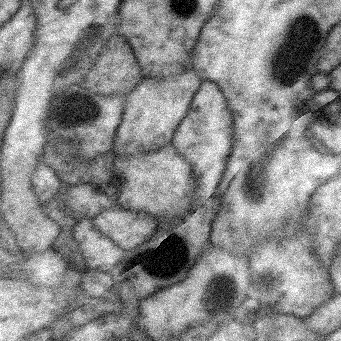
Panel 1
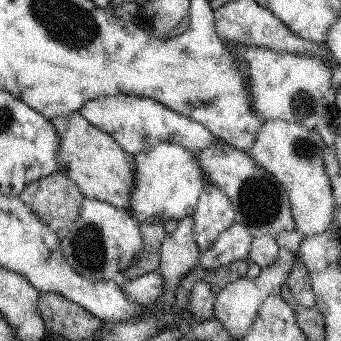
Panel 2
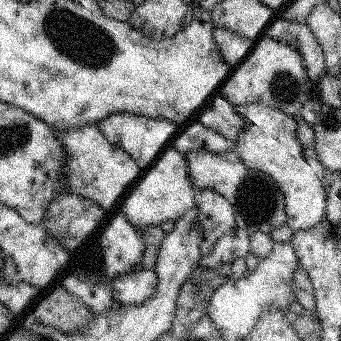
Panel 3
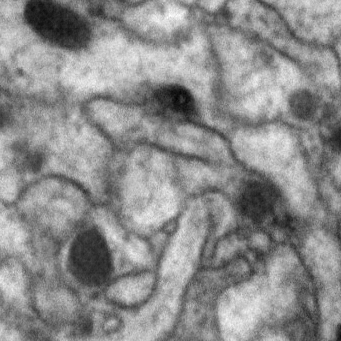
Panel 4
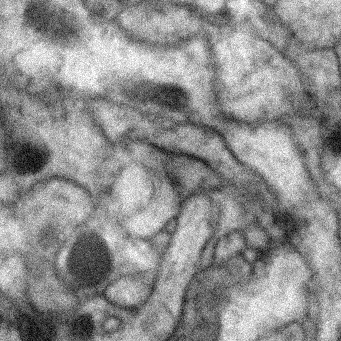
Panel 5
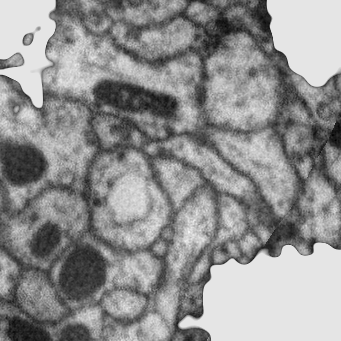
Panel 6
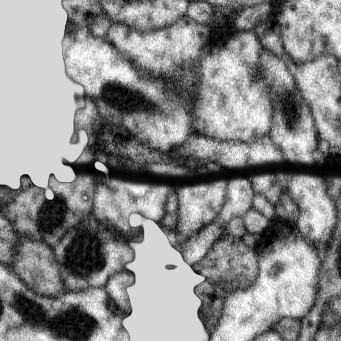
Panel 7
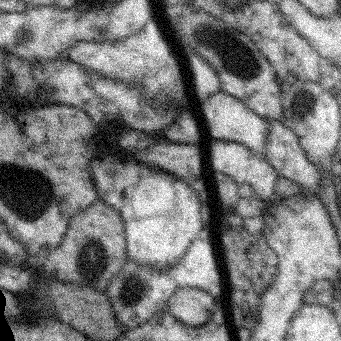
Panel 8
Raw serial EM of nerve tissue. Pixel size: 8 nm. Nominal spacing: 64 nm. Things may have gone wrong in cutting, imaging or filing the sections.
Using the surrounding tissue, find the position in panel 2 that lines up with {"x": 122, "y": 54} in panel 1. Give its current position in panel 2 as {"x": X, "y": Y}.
{"x": 41, "y": 189}

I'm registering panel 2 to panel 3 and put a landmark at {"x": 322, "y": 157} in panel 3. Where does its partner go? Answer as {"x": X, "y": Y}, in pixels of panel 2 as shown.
{"x": 338, "y": 172}

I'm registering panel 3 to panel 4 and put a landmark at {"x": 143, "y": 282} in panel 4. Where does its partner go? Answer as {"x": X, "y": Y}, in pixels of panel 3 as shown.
{"x": 141, "y": 281}

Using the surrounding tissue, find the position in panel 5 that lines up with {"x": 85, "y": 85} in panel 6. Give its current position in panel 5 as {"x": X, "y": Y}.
{"x": 89, "y": 76}

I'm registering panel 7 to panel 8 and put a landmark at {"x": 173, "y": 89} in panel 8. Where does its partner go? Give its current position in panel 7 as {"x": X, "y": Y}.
{"x": 177, "y": 109}

